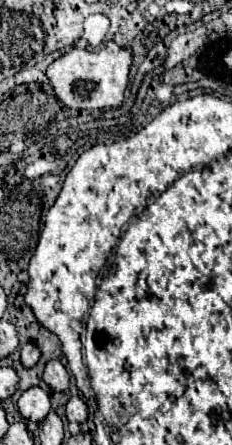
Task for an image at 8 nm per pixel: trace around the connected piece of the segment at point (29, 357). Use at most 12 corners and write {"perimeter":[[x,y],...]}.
{"perimeter":[[35,343],[21,347],[21,365],[35,367],[39,349]]}

